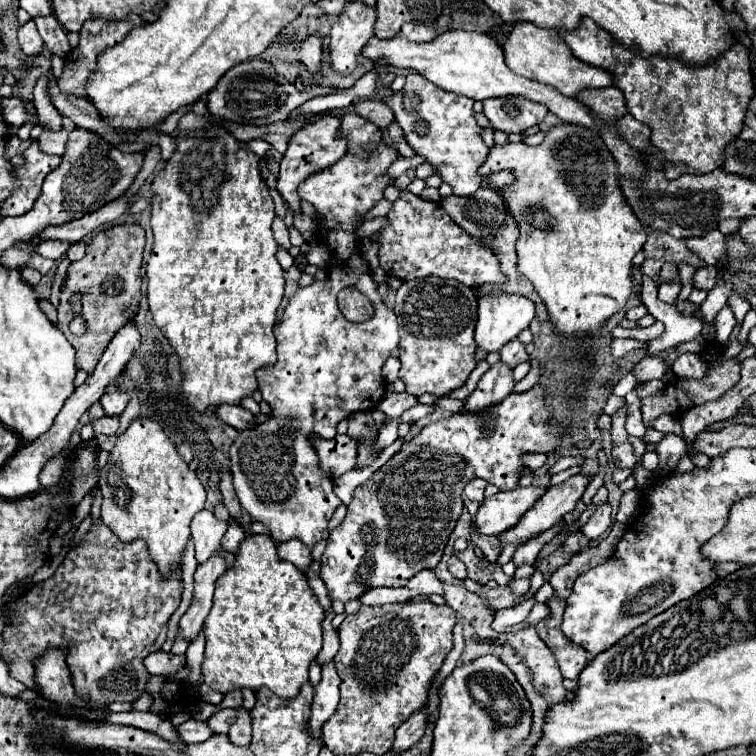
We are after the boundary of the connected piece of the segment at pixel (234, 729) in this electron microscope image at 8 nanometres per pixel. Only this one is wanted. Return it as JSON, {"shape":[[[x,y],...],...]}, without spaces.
{"shape":[[[243,707],[237,709],[237,719],[231,725],[227,735],[229,735],[231,743],[235,743],[239,747],[249,747],[249,743],[251,743],[251,717],[249,717],[249,711],[245,711]]]}

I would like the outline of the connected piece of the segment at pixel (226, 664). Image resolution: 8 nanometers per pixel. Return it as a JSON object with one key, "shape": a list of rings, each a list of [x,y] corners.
{"shape":[[[247,535],[235,553],[233,565],[217,579],[213,609],[205,623],[205,659],[203,681],[221,691],[269,687],[275,695],[289,699],[299,693],[299,687],[309,681],[309,663],[321,651],[323,645],[323,621],[325,613],[319,605],[307,575],[293,563],[283,561],[277,555],[277,545],[269,535]]]}

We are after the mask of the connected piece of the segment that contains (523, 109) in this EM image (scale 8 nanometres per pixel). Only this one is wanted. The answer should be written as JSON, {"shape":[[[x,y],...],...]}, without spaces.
{"shape":[[[525,97],[483,99],[483,113],[503,133],[521,133],[531,125],[539,125],[547,111],[545,105]]]}

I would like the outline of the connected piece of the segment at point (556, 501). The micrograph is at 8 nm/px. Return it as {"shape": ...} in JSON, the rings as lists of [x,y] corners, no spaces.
{"shape":[[[587,473],[573,475],[571,479],[553,485],[547,489],[547,493],[535,503],[533,509],[529,509],[513,529],[499,535],[501,547],[505,543],[525,543],[529,537],[539,535],[541,531],[553,527],[557,521],[561,521],[569,511],[575,509],[577,501],[581,499],[583,491],[591,483],[591,477]]]}

